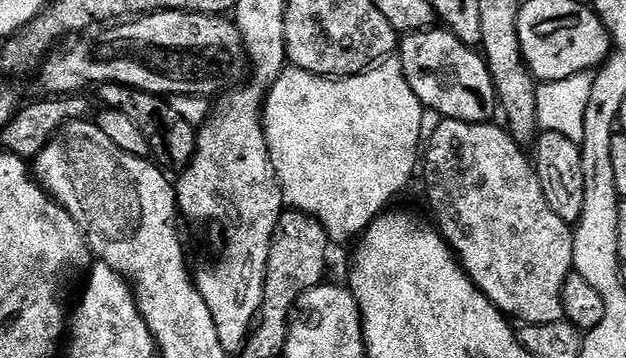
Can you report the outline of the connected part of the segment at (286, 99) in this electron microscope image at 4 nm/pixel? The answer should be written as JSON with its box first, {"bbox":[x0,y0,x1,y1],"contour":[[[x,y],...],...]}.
{"bbox":[263,56,427,244],"contour":[[[390,56],[377,63],[376,66],[364,70],[361,74],[353,74],[349,78],[327,78],[324,74],[312,74],[306,70],[299,70],[296,68],[286,68],[282,70],[281,75],[275,80],[275,84],[269,90],[268,94],[265,96],[265,104],[263,107],[263,125],[265,127],[265,139],[267,140],[267,148],[269,149],[269,155],[271,156],[271,164],[275,164],[275,172],[277,173],[277,179],[281,182],[281,194],[285,198],[286,207],[303,212],[307,216],[311,216],[317,223],[319,223],[322,228],[327,232],[330,243],[337,244],[337,242],[349,242],[352,243],[354,240],[361,237],[364,234],[366,228],[368,228],[374,220],[379,217],[379,215],[384,214],[387,207],[390,205],[389,202],[409,181],[413,178],[413,169],[418,169],[419,166],[419,151],[423,146],[423,134],[421,138],[421,121],[427,117],[426,111],[423,109],[421,102],[415,96],[415,92],[411,92],[411,84],[407,84],[407,76],[403,76],[403,68],[401,67],[400,57]]]}

